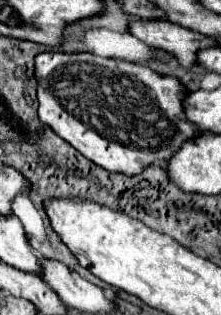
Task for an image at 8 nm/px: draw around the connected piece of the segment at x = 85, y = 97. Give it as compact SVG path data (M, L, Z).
M43 52L35 58L35 78L39 82L39 120L53 128L57 136L67 140L85 158L109 172L121 172L125 176L137 176L151 164L165 166L183 142L197 136L195 124L185 118L183 96L187 88L175 76L163 76L155 70L123 60L101 58L95 54L65 54Z

